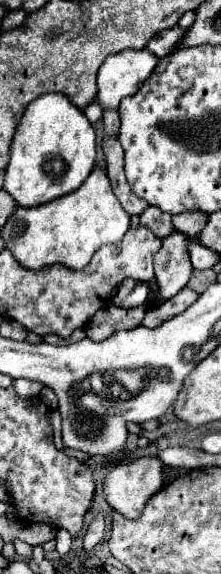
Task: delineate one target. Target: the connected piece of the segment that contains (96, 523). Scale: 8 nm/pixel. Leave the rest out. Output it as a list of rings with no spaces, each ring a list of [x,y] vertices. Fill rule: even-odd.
[[[97,514],[91,520],[91,524],[87,526],[87,532],[83,536],[83,548],[93,550],[103,538],[105,538],[105,518],[101,514]]]

